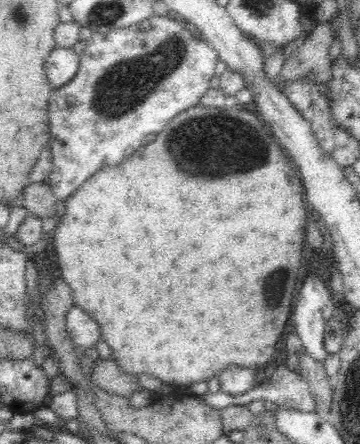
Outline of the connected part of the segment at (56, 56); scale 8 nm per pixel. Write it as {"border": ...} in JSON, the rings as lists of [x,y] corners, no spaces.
{"border":[[[55,47],[47,56],[45,75],[52,89],[58,89],[70,82],[79,68],[79,56],[71,48]]]}

